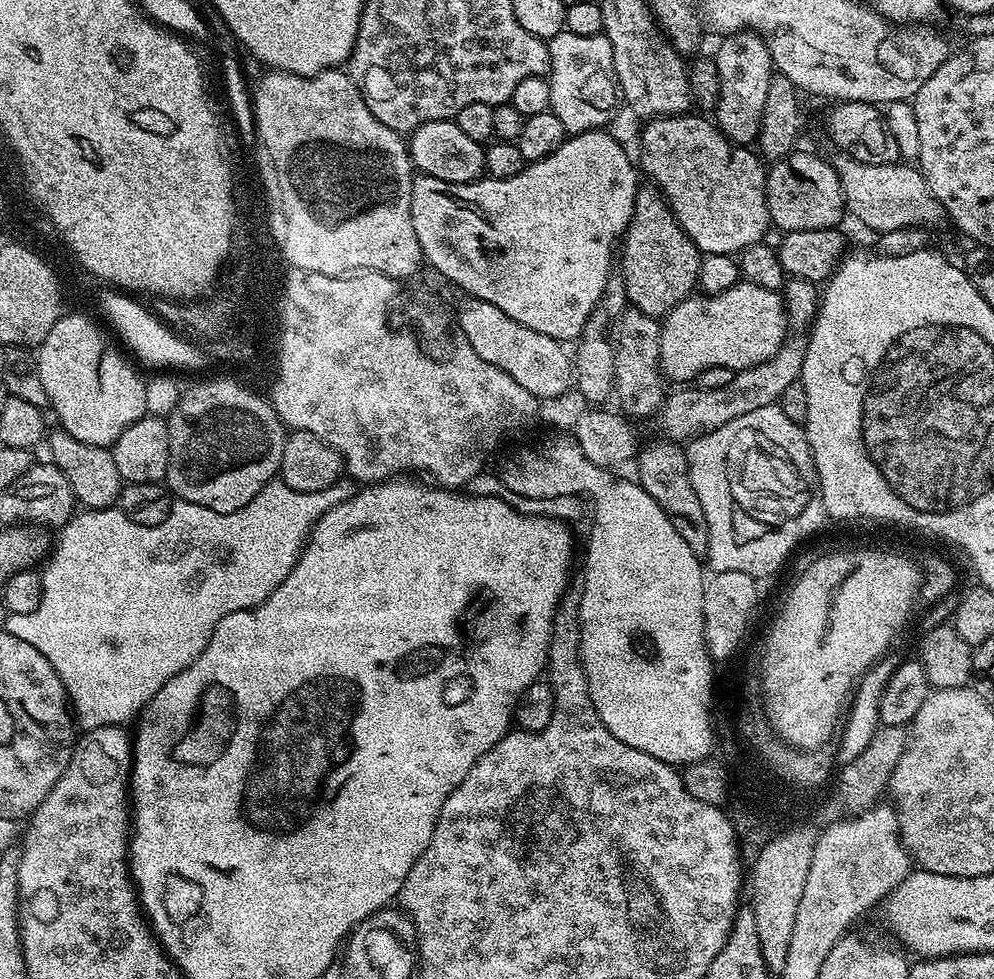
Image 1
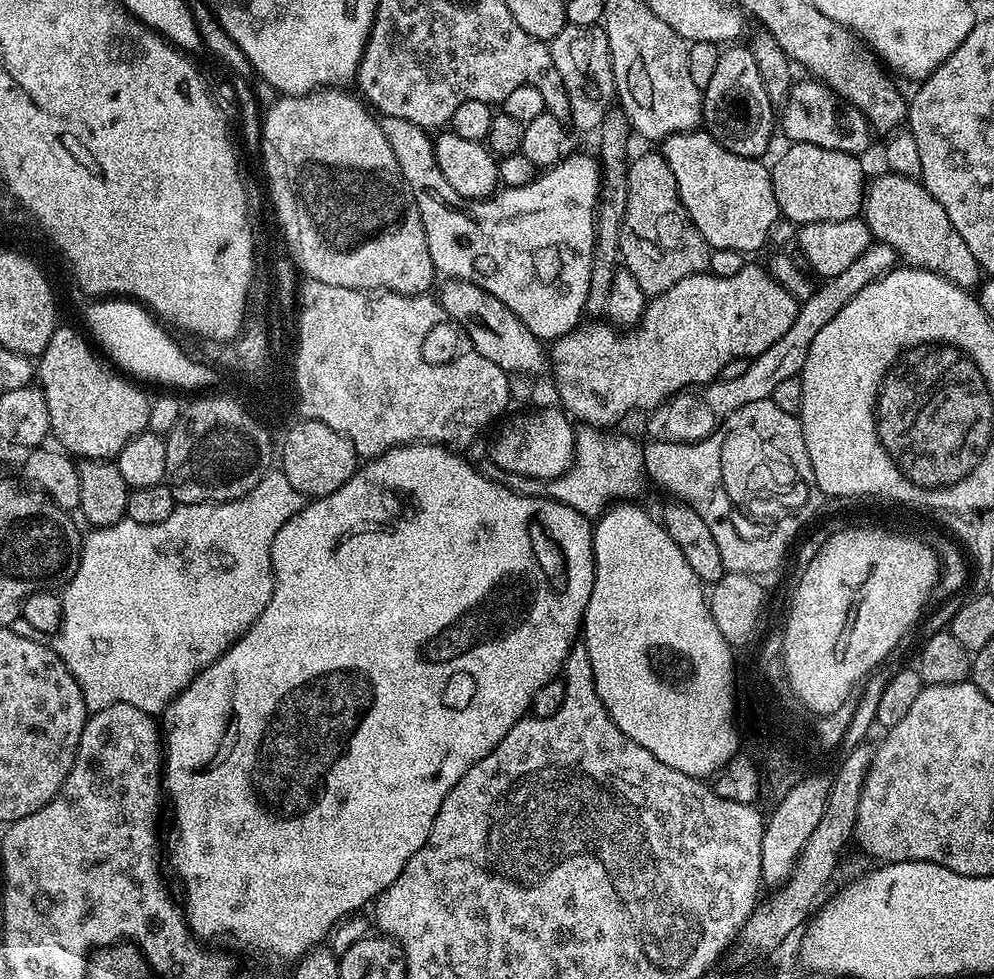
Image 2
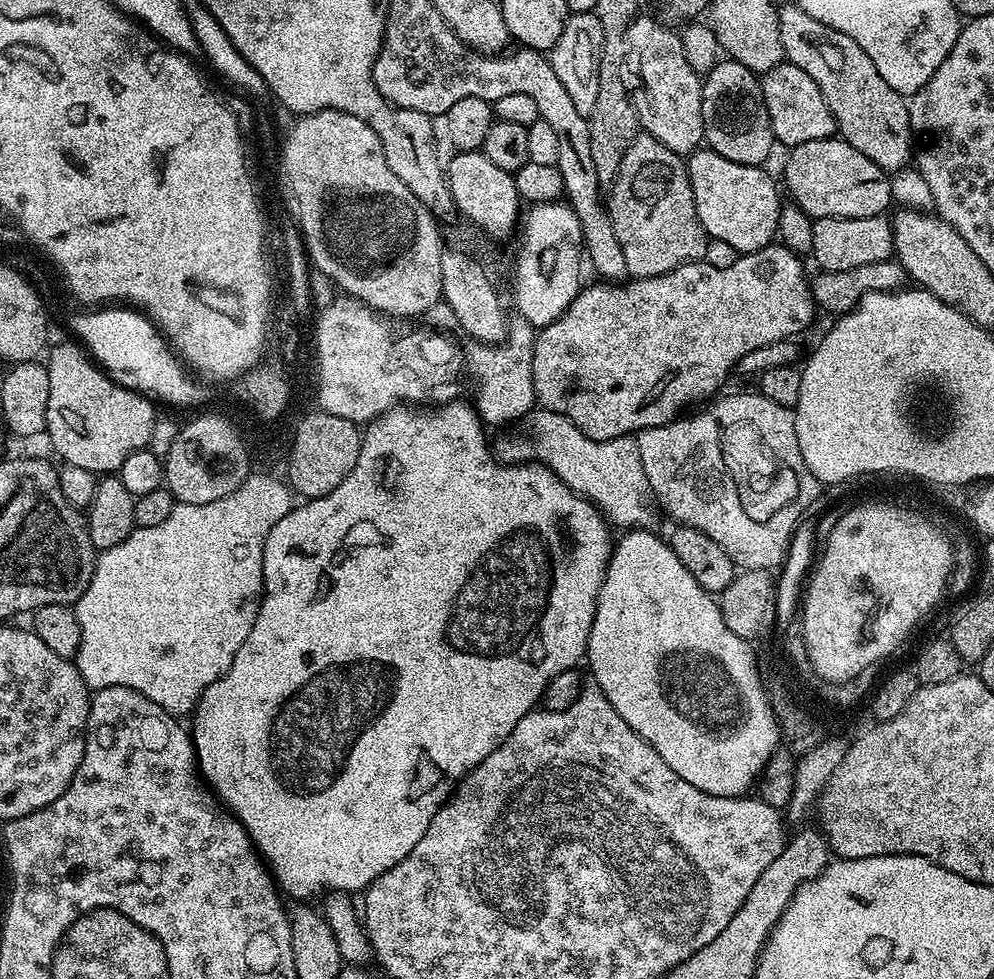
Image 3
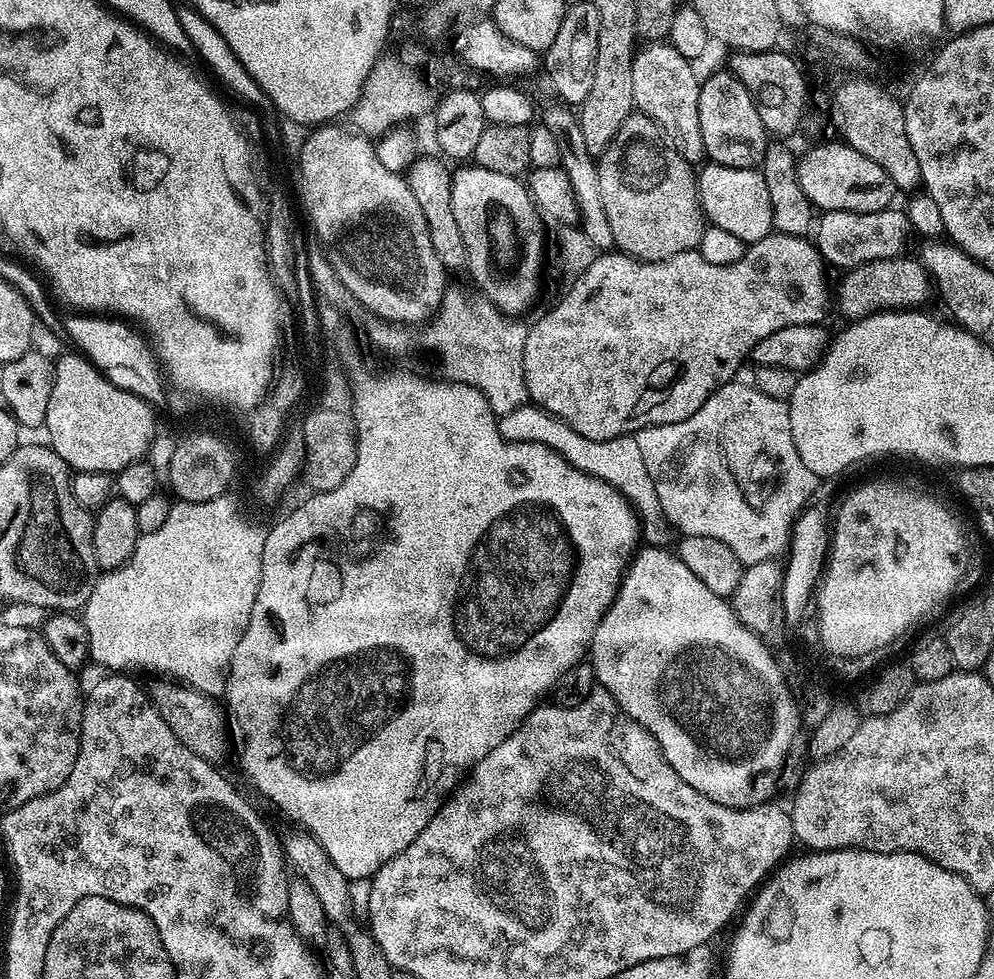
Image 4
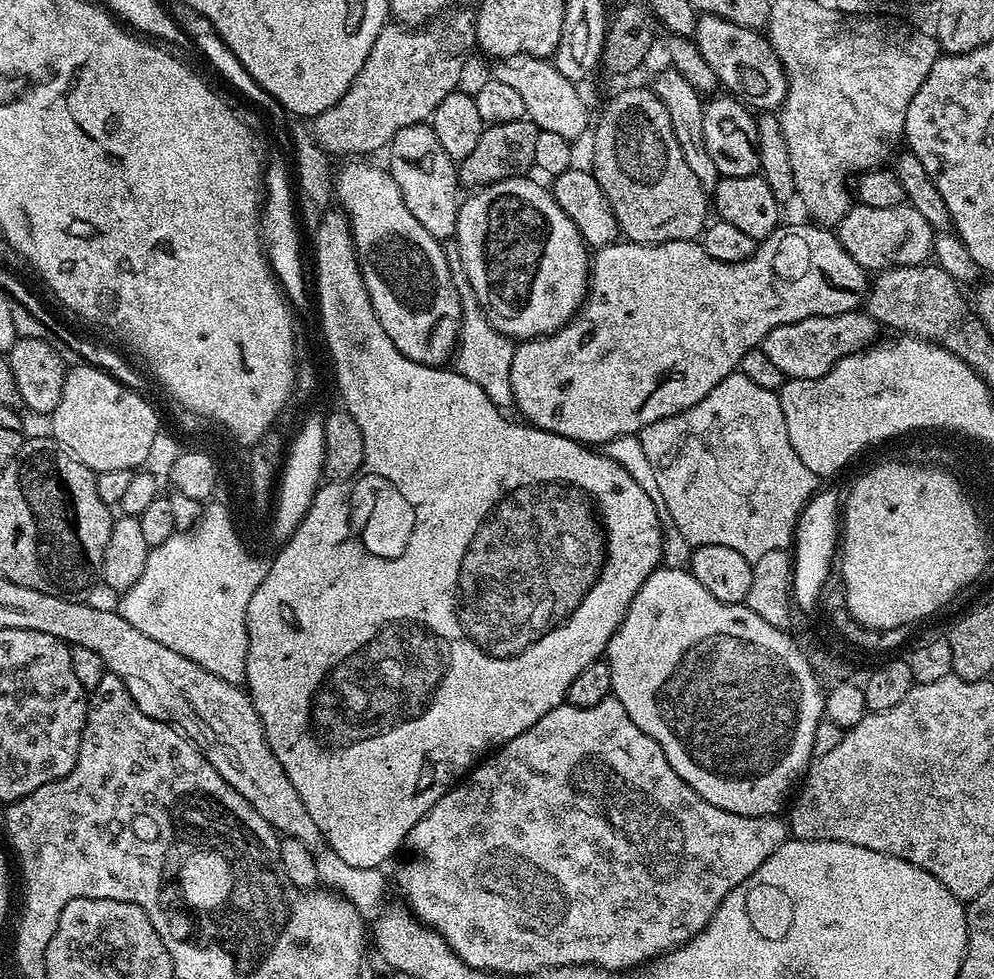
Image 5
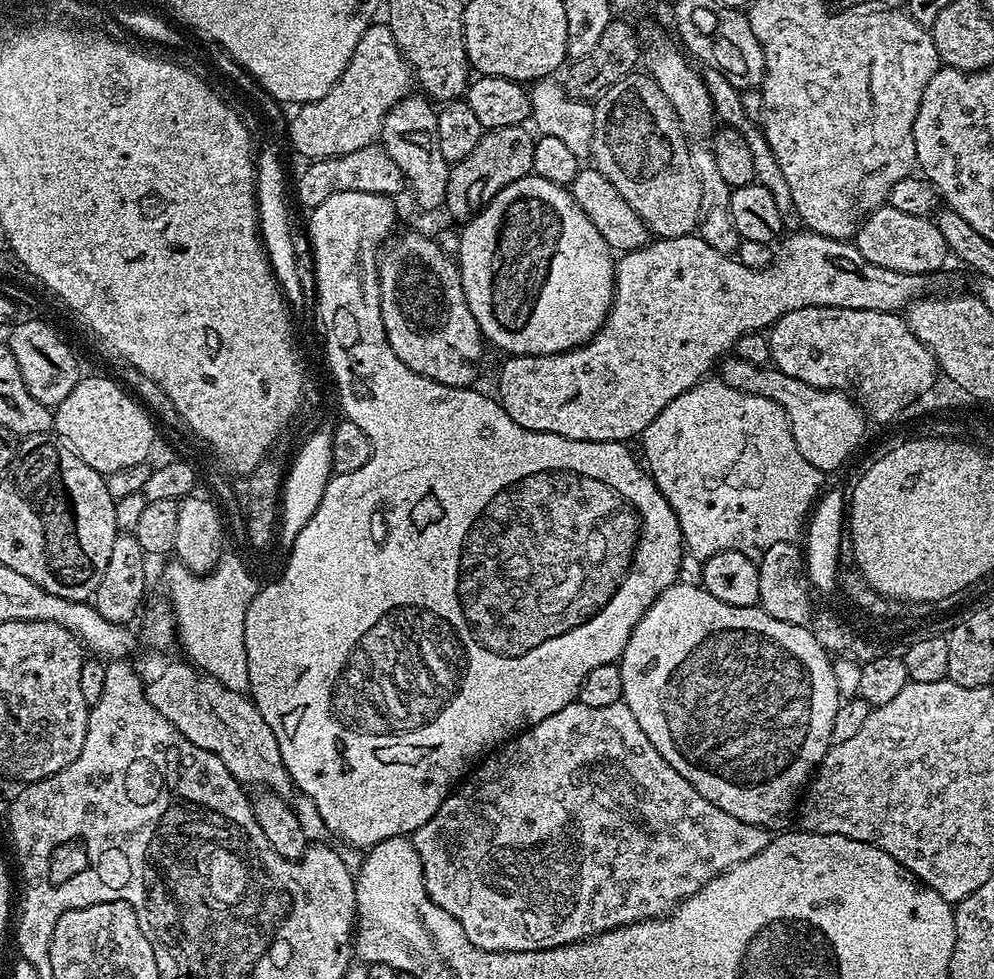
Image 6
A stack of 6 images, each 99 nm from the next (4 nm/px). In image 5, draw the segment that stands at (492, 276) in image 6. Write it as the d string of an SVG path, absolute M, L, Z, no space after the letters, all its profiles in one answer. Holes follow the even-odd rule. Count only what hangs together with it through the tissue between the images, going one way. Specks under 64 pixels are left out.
M524 176L488 184L473 191L472 196L460 205L456 219L456 240L461 250L462 262L470 285L474 288L478 302L486 318L495 330L513 342L534 340L538 336L549 336L559 328L565 328L573 316L580 311L588 294L590 279L590 249L578 234L578 226L554 202L551 191Z

